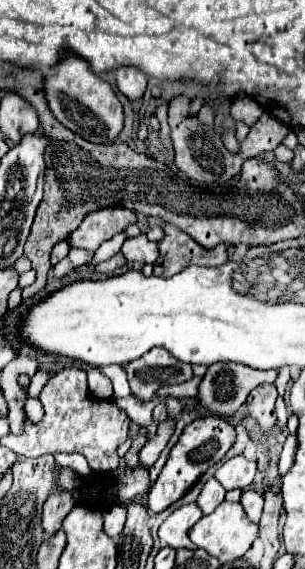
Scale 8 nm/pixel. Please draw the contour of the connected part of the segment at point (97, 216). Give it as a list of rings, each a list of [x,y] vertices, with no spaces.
[[[109,207],[89,213],[77,231],[73,231],[71,245],[101,245],[133,223],[137,223],[137,215],[123,207]]]

